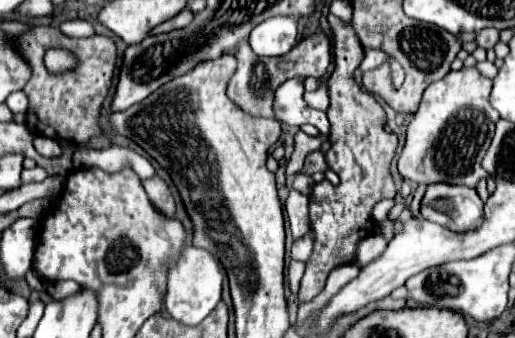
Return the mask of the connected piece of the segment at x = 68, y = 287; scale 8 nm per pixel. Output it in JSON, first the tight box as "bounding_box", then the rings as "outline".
{"bounding_box":[46,282,80,300],"outline":[[[56,282],[56,284],[46,284],[46,292],[54,298],[54,300],[64,300],[68,294],[78,294],[80,286],[76,282]]]}

